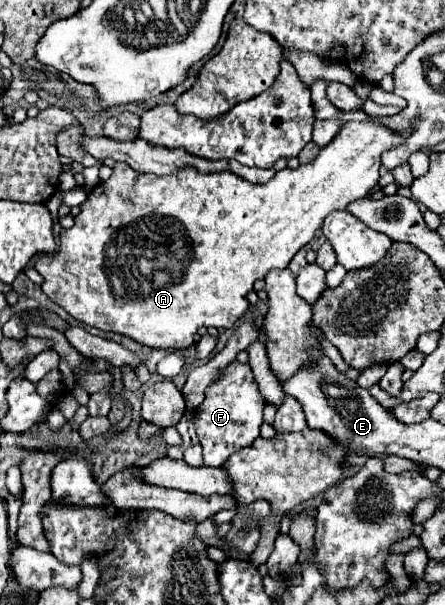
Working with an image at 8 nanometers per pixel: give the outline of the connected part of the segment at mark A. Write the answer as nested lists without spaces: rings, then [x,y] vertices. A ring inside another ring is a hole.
[[[368,117],[368,121],[354,121],[354,123],[344,123],[344,127],[338,131],[338,135],[326,145],[326,147],[322,147],[320,149],[320,153],[318,153],[318,157],[312,161],[312,163],[308,163],[308,165],[300,165],[298,169],[282,169],[282,171],[278,171],[268,183],[262,183],[262,185],[254,185],[254,183],[250,183],[250,181],[242,181],[242,177],[234,177],[234,173],[198,173],[196,169],[178,169],[178,173],[170,173],[170,175],[166,175],[166,177],[154,177],[152,173],[134,173],[134,169],[130,169],[130,165],[122,165],[120,161],[114,165],[114,173],[112,173],[112,177],[108,179],[108,181],[104,181],[104,183],[98,183],[90,193],[88,193],[88,199],[80,205],[80,213],[74,217],[74,227],[70,227],[70,229],[64,229],[62,233],[60,233],[60,245],[58,245],[58,251],[54,253],[54,255],[42,255],[40,259],[38,259],[38,263],[36,263],[36,271],[44,277],[44,283],[42,283],[42,291],[56,303],[56,305],[60,305],[62,309],[66,309],[74,319],[78,319],[78,321],[82,321],[82,323],[86,323],[86,325],[90,325],[90,327],[96,327],[96,329],[102,329],[102,331],[110,331],[110,333],[118,333],[118,335],[124,335],[124,337],[130,337],[130,339],[134,339],[136,343],[140,343],[140,345],[144,345],[144,347],[152,347],[152,349],[168,349],[168,351],[178,351],[178,349],[186,349],[186,347],[190,347],[192,345],[192,341],[194,341],[194,335],[202,329],[202,327],[214,327],[214,329],[230,329],[244,313],[246,313],[246,309],[248,309],[248,299],[246,299],[246,295],[250,293],[250,289],[252,289],[252,285],[254,285],[254,281],[256,279],[264,279],[266,277],[266,273],[268,271],[272,271],[272,269],[286,269],[288,267],[288,263],[292,261],[292,257],[306,245],[306,243],[310,243],[312,241],[312,237],[314,237],[314,233],[322,227],[322,223],[324,223],[324,219],[330,215],[330,213],[334,213],[334,211],[346,211],[348,209],[348,205],[352,203],[352,201],[358,201],[358,199],[362,199],[362,197],[366,197],[374,187],[376,187],[376,183],[378,183],[379,168],[381,166],[381,155],[384,151],[388,151],[388,149],[392,149],[392,147],[398,147],[412,131],[414,131],[414,127],[410,127],[410,129],[404,129],[404,131],[390,131],[386,125],[382,125],[380,121],[376,121],[378,117]]]

